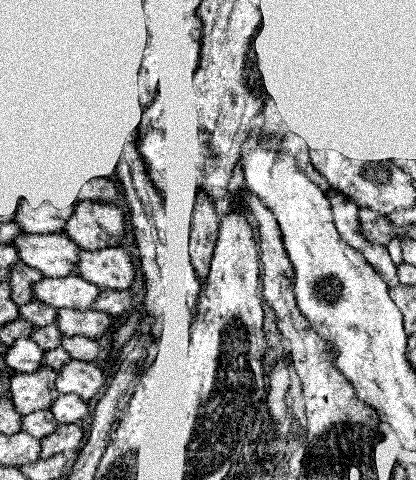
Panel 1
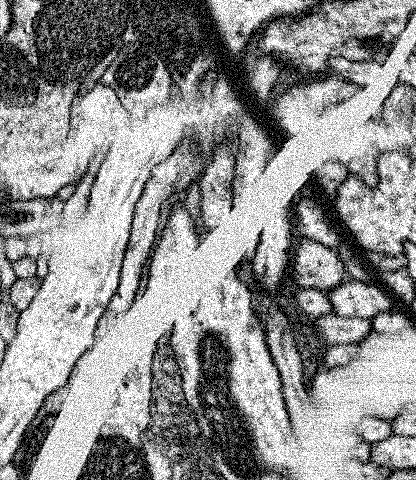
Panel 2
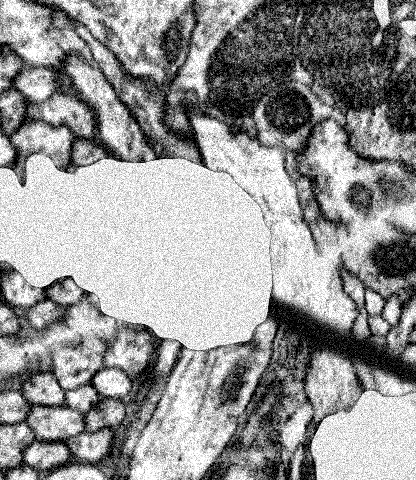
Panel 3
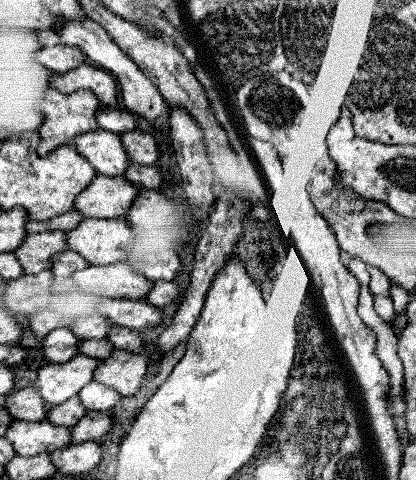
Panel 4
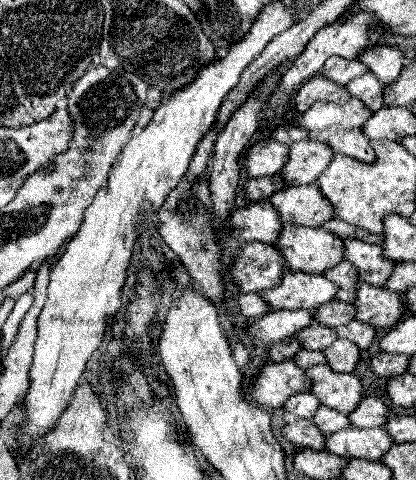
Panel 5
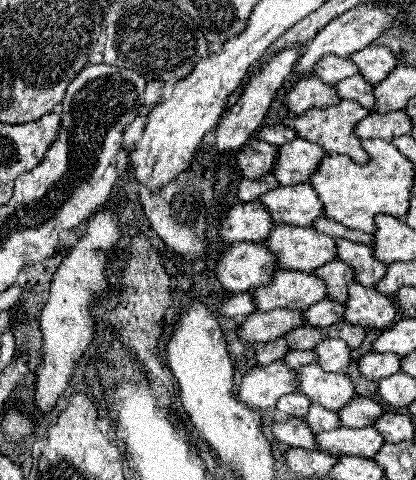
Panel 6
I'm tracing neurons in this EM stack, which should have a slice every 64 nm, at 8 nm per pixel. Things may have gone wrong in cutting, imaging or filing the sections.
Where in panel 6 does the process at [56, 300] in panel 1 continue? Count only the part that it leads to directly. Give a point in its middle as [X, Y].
[296, 290]

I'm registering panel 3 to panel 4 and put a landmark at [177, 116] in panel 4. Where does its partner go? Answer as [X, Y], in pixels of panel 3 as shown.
[159, 148]

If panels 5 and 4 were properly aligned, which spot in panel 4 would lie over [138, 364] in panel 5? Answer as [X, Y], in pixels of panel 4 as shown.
[314, 360]

